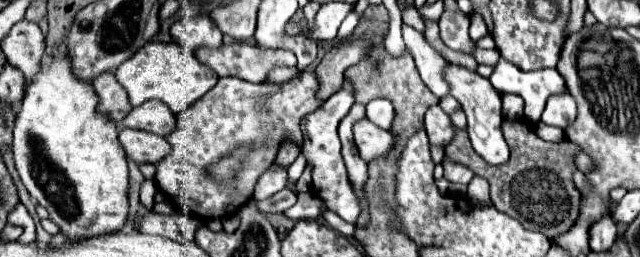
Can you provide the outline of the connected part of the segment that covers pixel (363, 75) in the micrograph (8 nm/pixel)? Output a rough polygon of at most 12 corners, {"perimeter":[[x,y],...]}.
{"perimeter":[[384,44],[344,76],[354,100],[378,96],[396,108],[394,148],[402,150],[438,98],[420,80],[408,50],[392,58]]}

